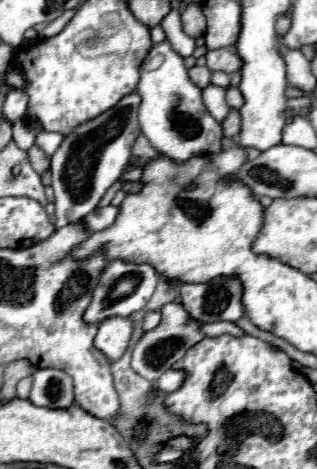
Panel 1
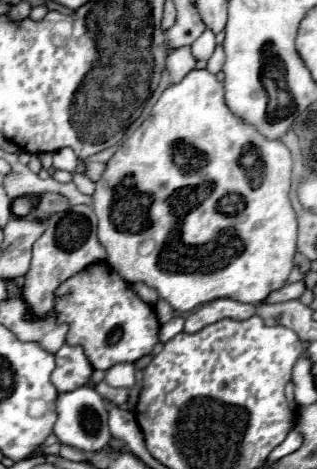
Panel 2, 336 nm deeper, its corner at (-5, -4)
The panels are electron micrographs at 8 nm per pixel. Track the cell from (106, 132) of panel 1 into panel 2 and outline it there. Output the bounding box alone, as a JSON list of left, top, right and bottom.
[165,47,195,83]

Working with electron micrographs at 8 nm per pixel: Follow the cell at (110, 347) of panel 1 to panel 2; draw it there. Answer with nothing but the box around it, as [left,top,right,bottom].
[55,263,159,369]

